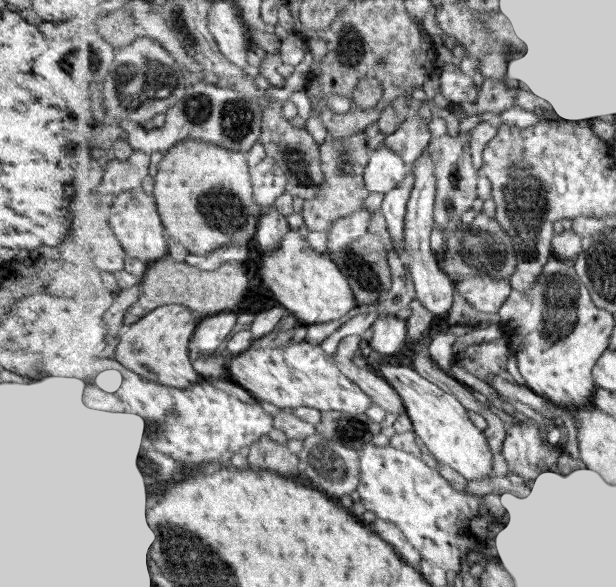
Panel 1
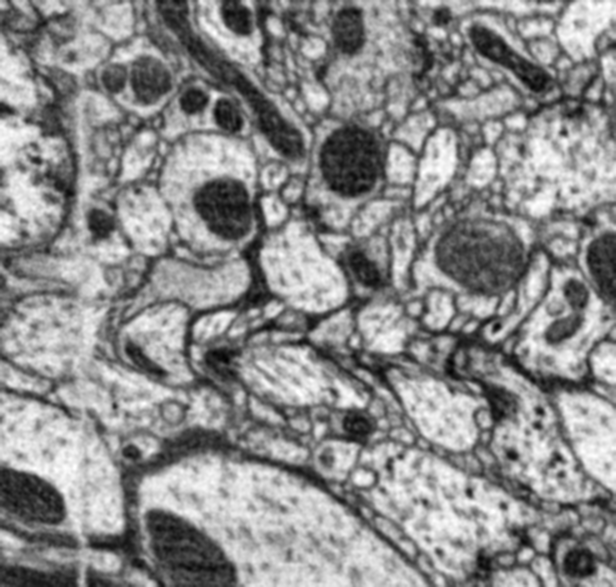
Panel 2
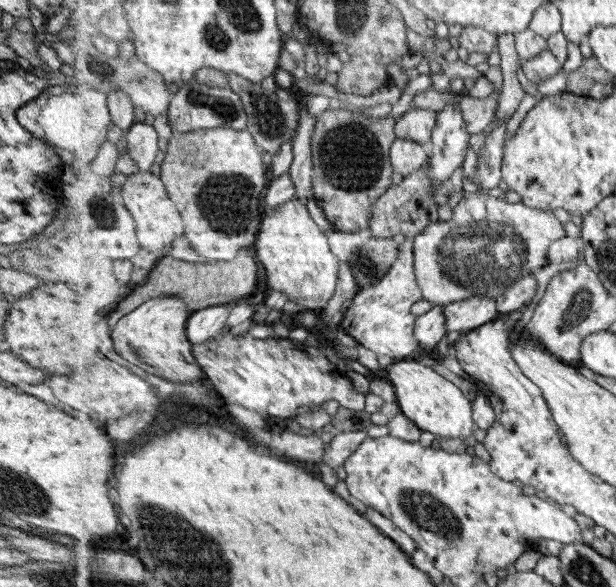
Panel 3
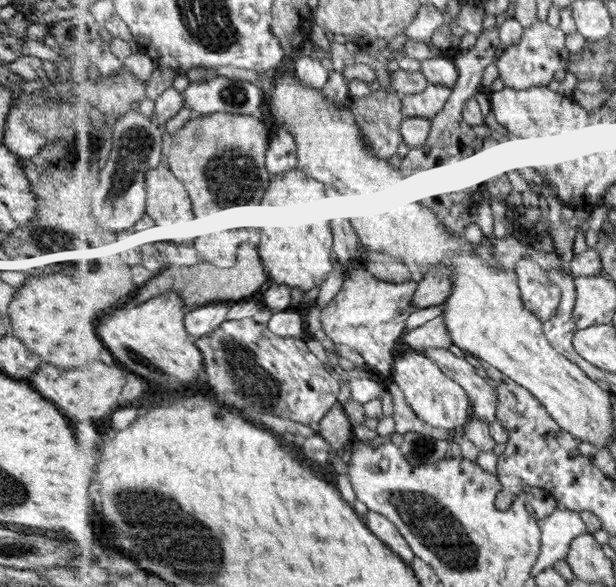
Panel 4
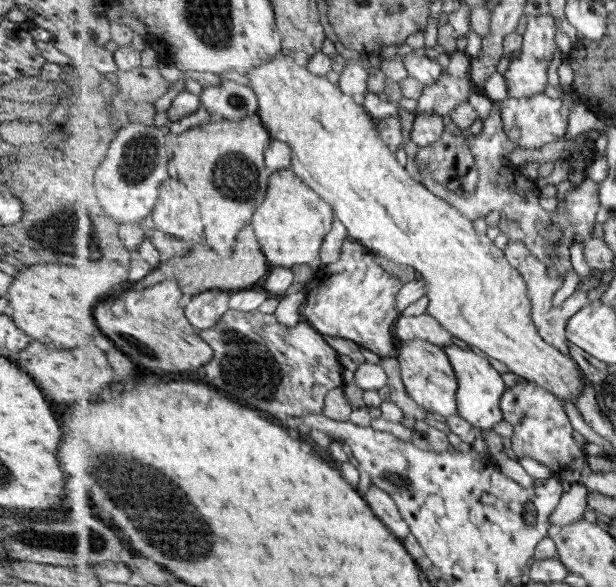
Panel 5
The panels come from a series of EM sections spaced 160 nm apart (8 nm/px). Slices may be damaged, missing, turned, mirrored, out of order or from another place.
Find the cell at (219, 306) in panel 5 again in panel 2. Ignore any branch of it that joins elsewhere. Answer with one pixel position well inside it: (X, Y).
(208, 327)

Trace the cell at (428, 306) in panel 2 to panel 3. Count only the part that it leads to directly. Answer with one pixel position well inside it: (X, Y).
(431, 329)

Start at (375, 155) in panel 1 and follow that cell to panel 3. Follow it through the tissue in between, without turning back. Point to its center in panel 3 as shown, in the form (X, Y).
(409, 157)

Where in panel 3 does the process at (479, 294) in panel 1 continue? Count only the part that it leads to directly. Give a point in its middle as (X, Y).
(465, 316)

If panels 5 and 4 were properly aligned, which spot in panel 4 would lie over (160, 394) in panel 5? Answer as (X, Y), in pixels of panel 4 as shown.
(162, 402)

